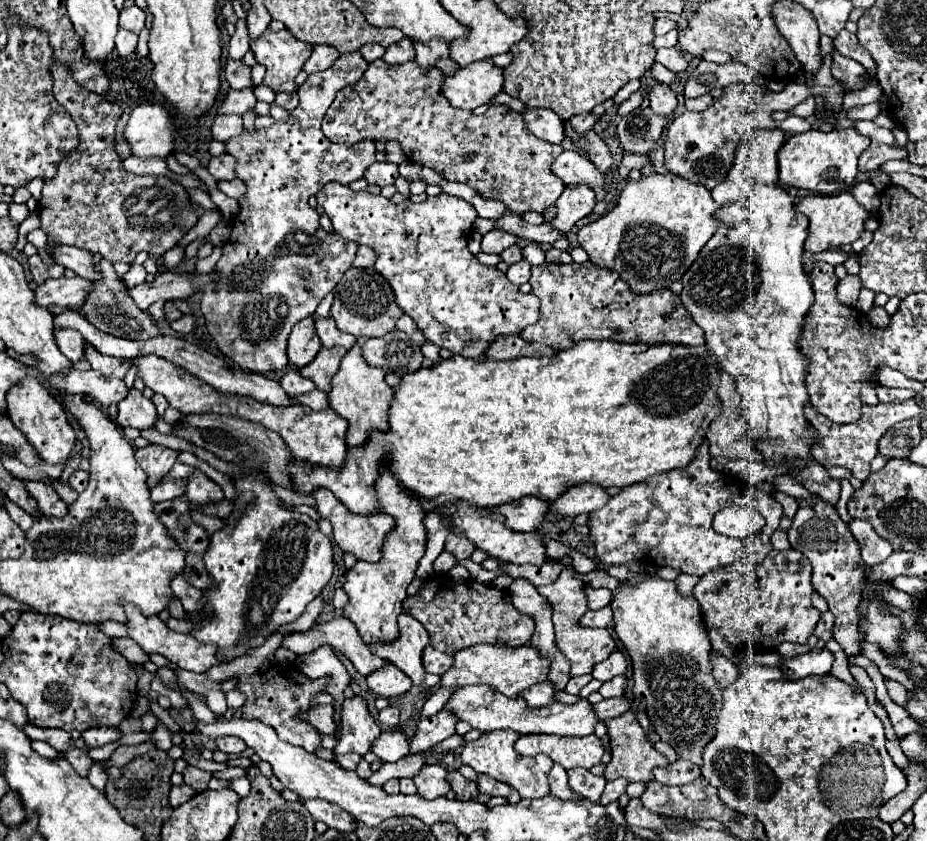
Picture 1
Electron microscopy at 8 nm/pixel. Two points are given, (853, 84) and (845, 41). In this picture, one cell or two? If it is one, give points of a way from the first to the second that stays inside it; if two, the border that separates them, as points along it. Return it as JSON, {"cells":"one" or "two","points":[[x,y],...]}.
{"cells":"two","points":[[835,49],[842,56],[845,56],[846,58],[851,58],[852,60],[859,62],[865,68],[866,74]]}

